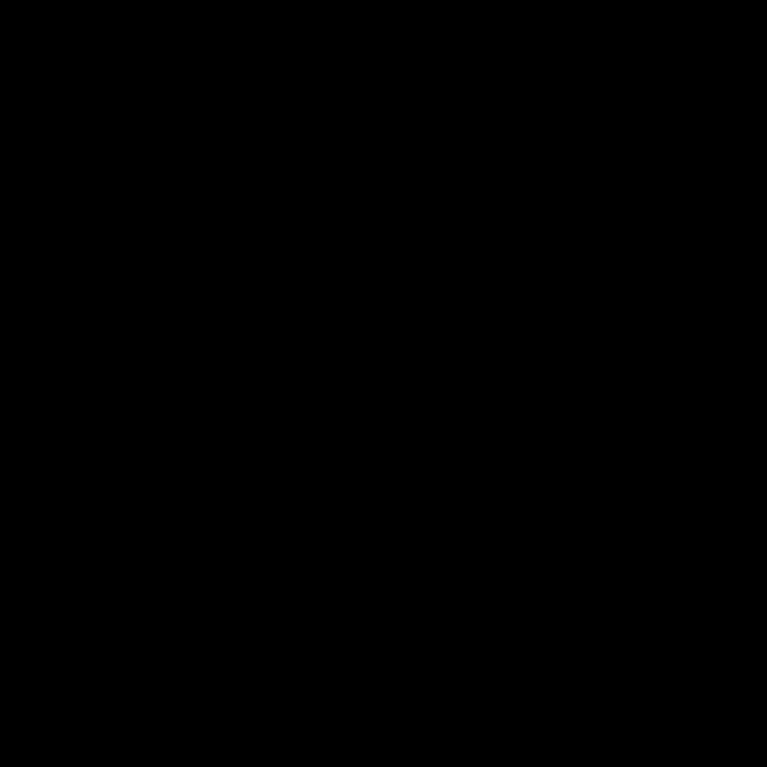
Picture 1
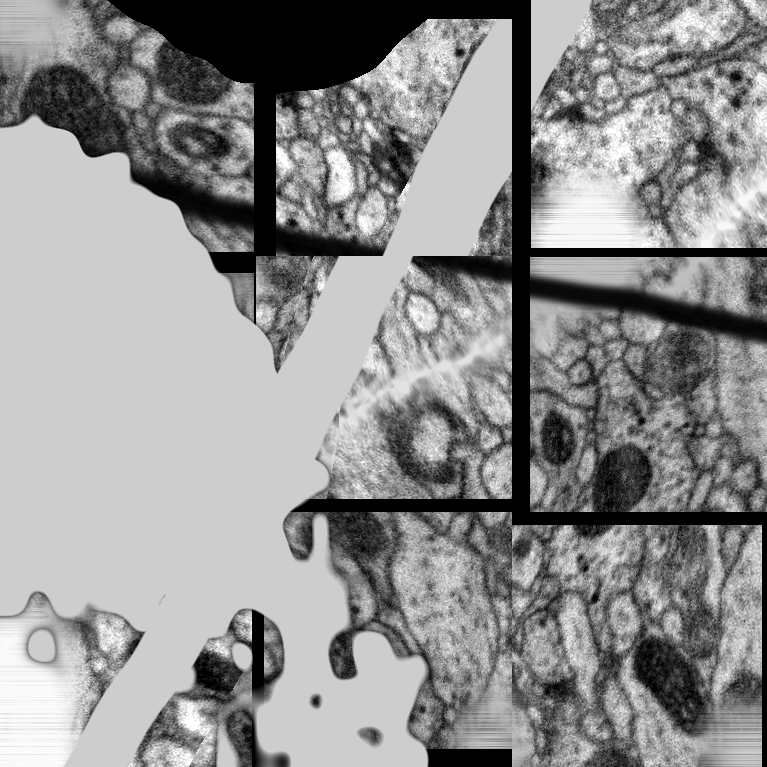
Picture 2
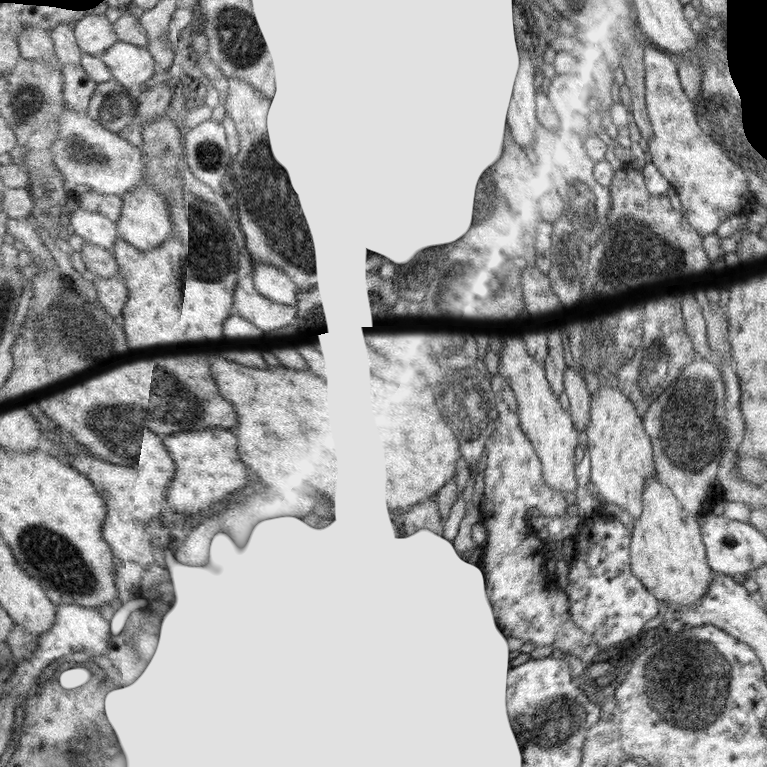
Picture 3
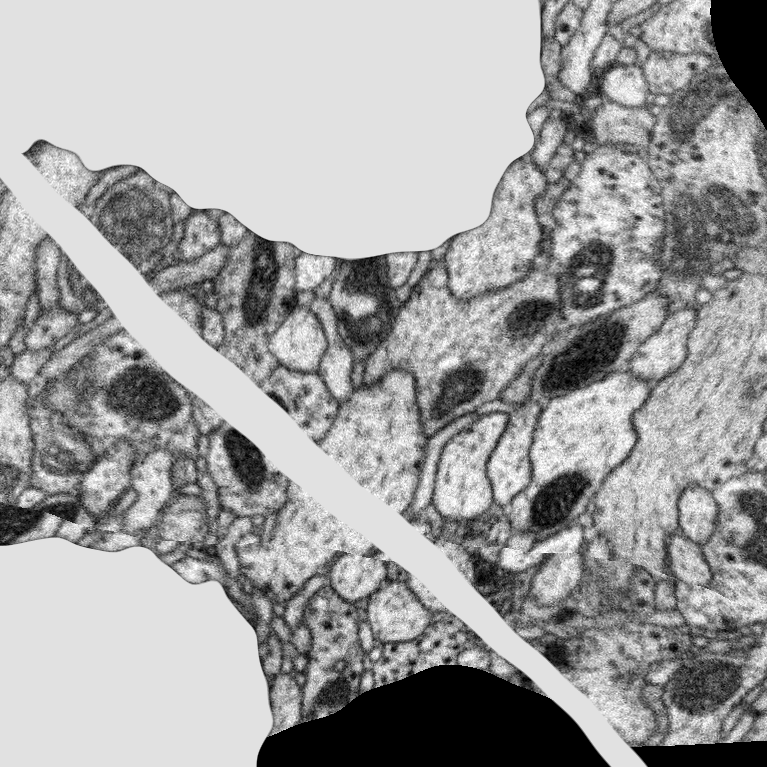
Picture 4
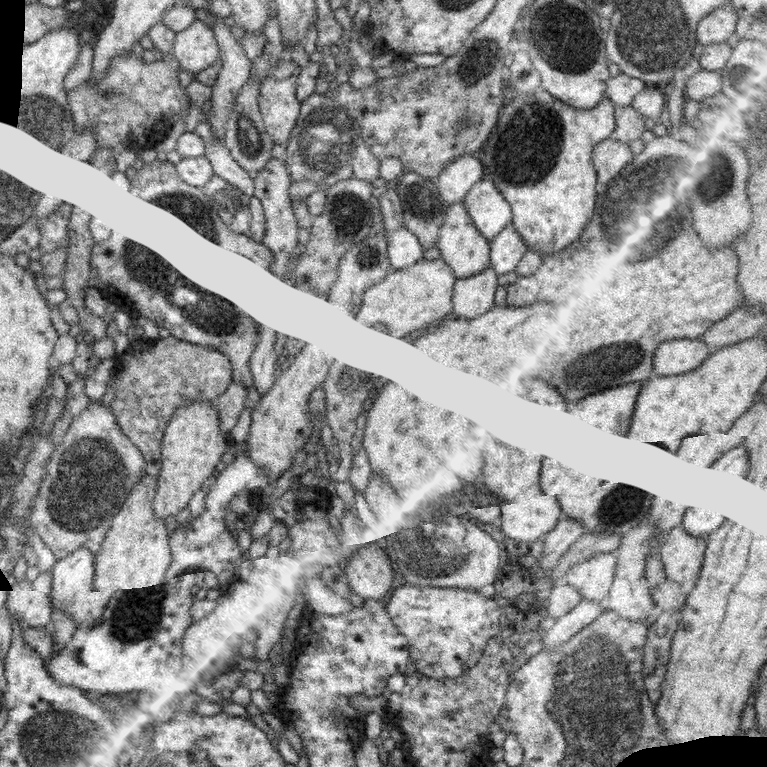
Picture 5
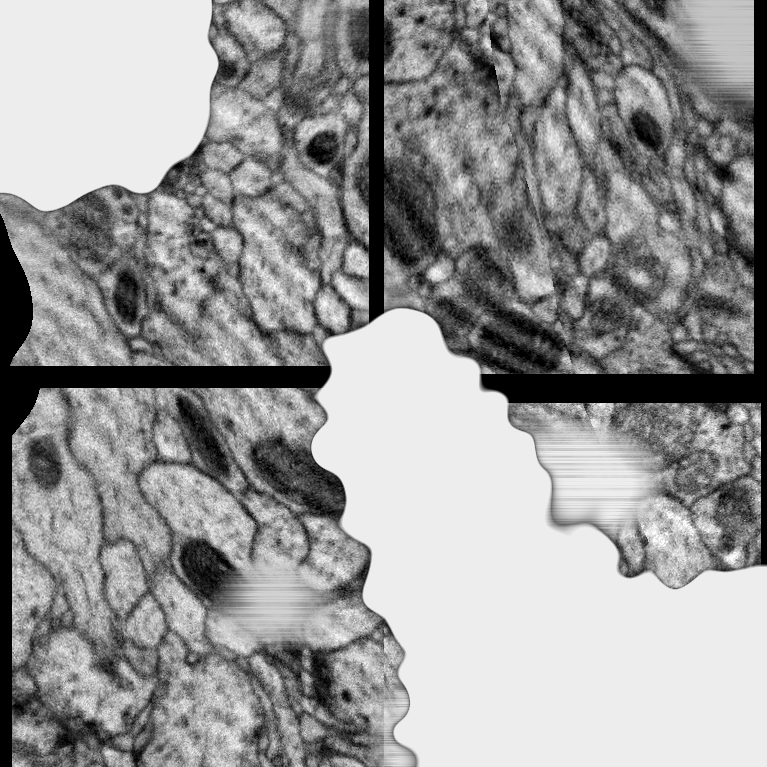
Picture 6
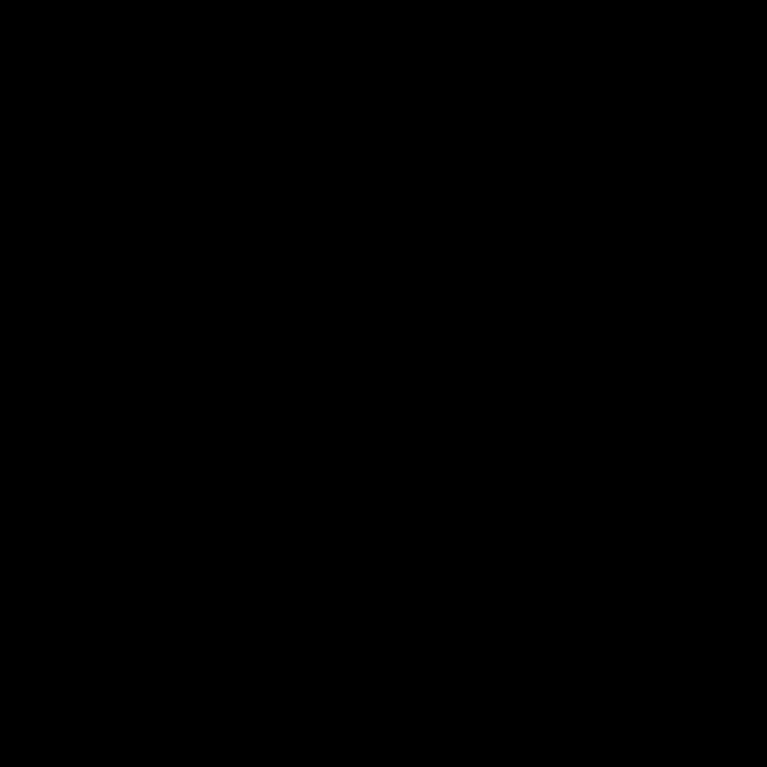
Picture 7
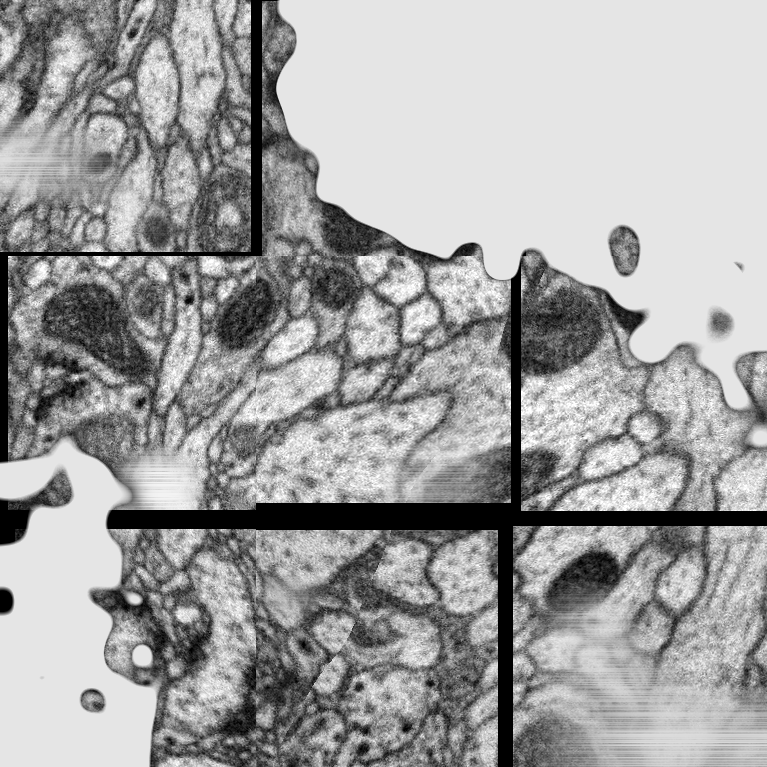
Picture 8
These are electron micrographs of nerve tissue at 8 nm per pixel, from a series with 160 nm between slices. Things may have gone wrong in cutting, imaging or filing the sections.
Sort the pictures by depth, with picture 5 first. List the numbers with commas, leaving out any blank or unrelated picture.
5, 8, 3, 6, 4, 2

